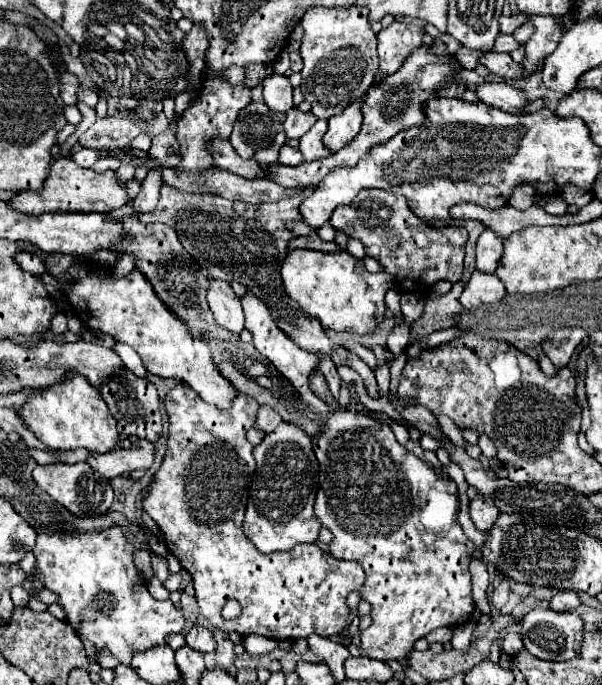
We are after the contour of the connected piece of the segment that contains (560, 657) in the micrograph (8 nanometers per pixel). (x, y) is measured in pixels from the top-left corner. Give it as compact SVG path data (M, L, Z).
M535 608L521 620L521 636L527 652L549 662L569 662L579 656L583 642L583 620L577 612L553 612L549 608Z

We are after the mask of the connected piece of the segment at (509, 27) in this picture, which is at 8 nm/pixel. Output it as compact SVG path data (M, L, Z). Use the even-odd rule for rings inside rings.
M519 13L519 17L501 16L501 18L499 18L499 28L501 28L501 32L503 32L503 34L513 34L515 28L519 28L519 26L527 23L527 16L528 15L523 13Z

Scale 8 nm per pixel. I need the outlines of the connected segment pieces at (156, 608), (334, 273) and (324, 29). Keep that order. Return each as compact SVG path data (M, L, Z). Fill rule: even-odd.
M117 526L105 532L73 536L39 534L35 542L37 568L27 574L59 596L57 604L65 610L65 620L79 638L93 642L97 650L111 650L121 664L129 664L131 654L139 650L165 644L165 638L181 632L185 624L183 610L177 610L171 600L159 602L149 594L133 564L135 550Z
M295 248L287 254L281 266L281 278L285 292L301 306L303 312L317 318L323 328L359 334L371 332L377 322L383 320L385 292L396 282L395 277L387 272L367 272L363 260L351 256L347 250L329 254L305 248Z
M313 6L301 18L301 26L305 30L299 48L303 58L301 92L311 104L311 112L321 120L329 120L331 116L341 114L353 100L365 96L367 88L373 84L379 70L377 34L371 30L365 6Z

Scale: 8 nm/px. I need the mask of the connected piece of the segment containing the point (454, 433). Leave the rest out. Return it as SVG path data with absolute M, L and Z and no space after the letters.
M440 414L436 417L441 429L444 434L451 439L451 441L458 447L465 448L466 441L462 436L461 431L457 428L455 423L448 417L443 414Z

